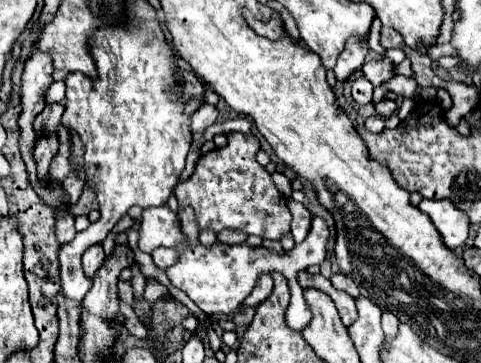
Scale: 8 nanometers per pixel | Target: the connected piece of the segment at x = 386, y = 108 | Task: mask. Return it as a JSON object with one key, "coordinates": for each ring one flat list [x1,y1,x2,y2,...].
{"coordinates":[[384,99,384,101,380,101,380,103,376,103,376,113,380,115,380,117,390,117,392,113,396,113,396,109,398,109,398,105,396,105,396,101,388,101,388,99]]}

